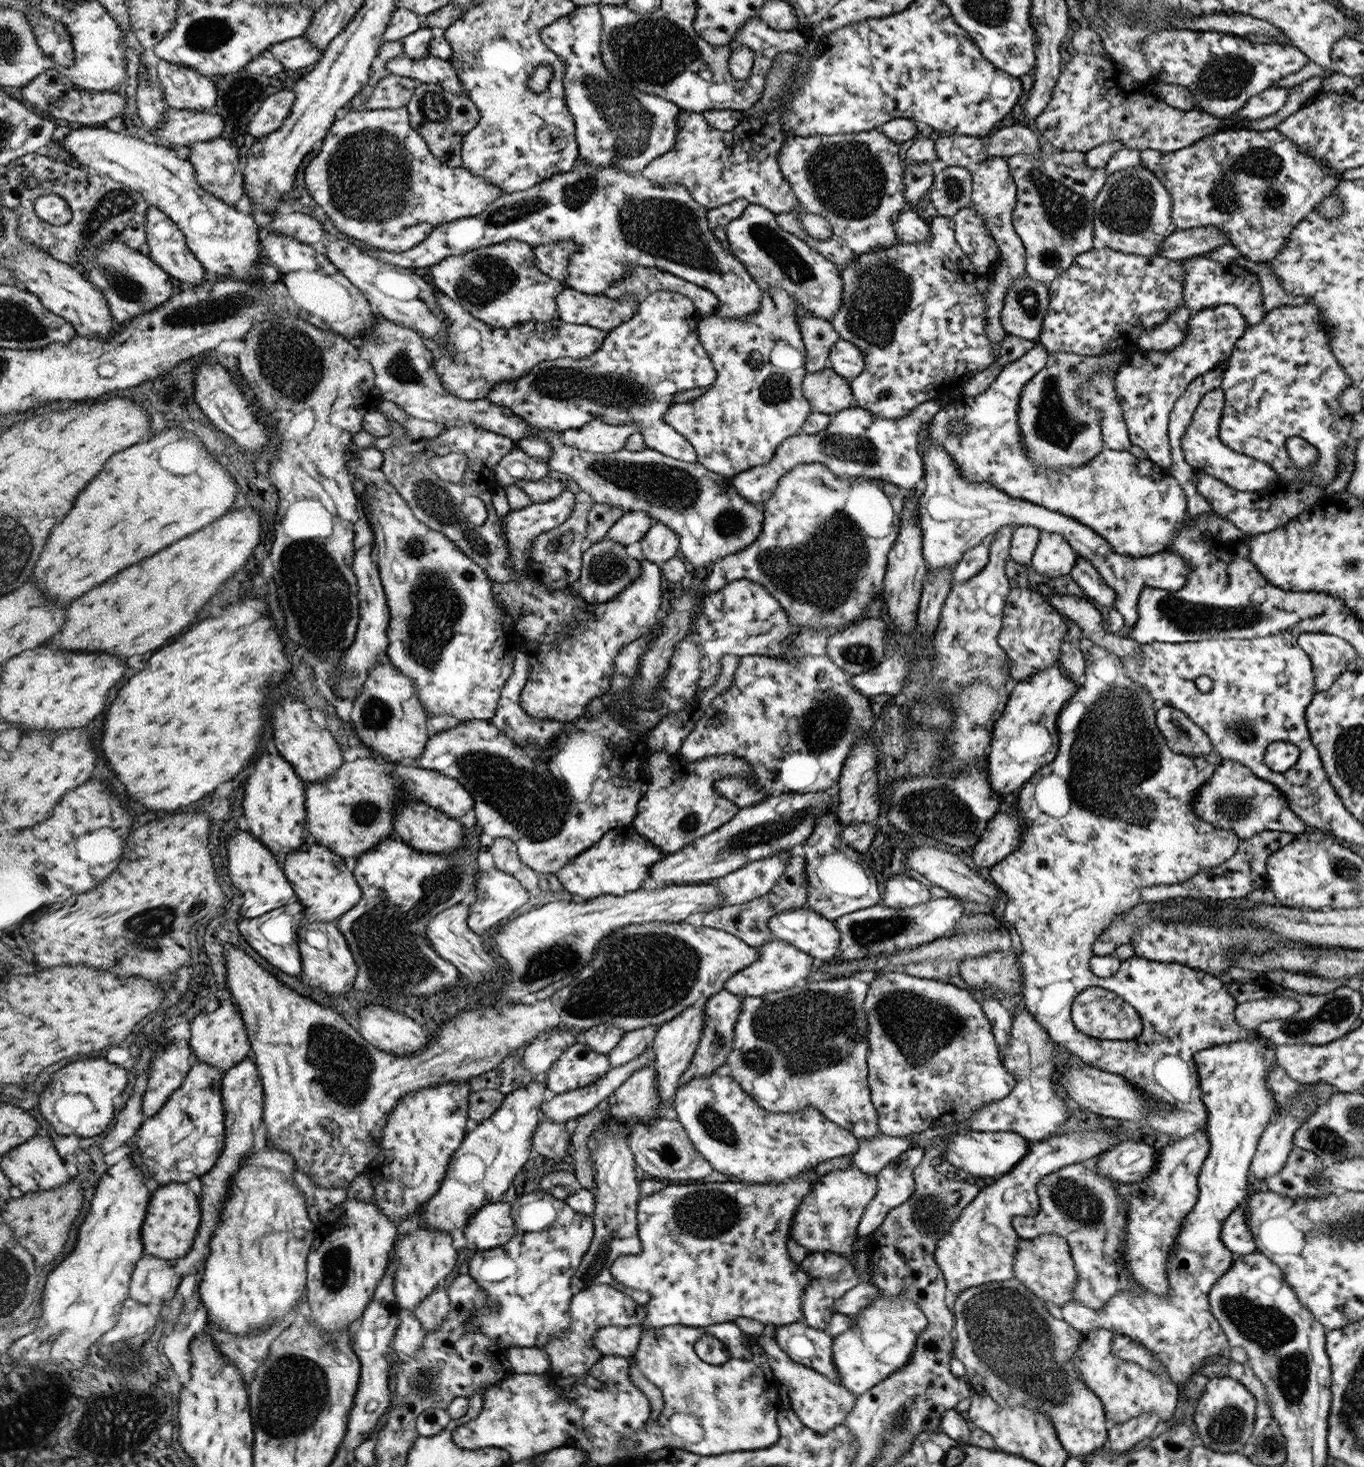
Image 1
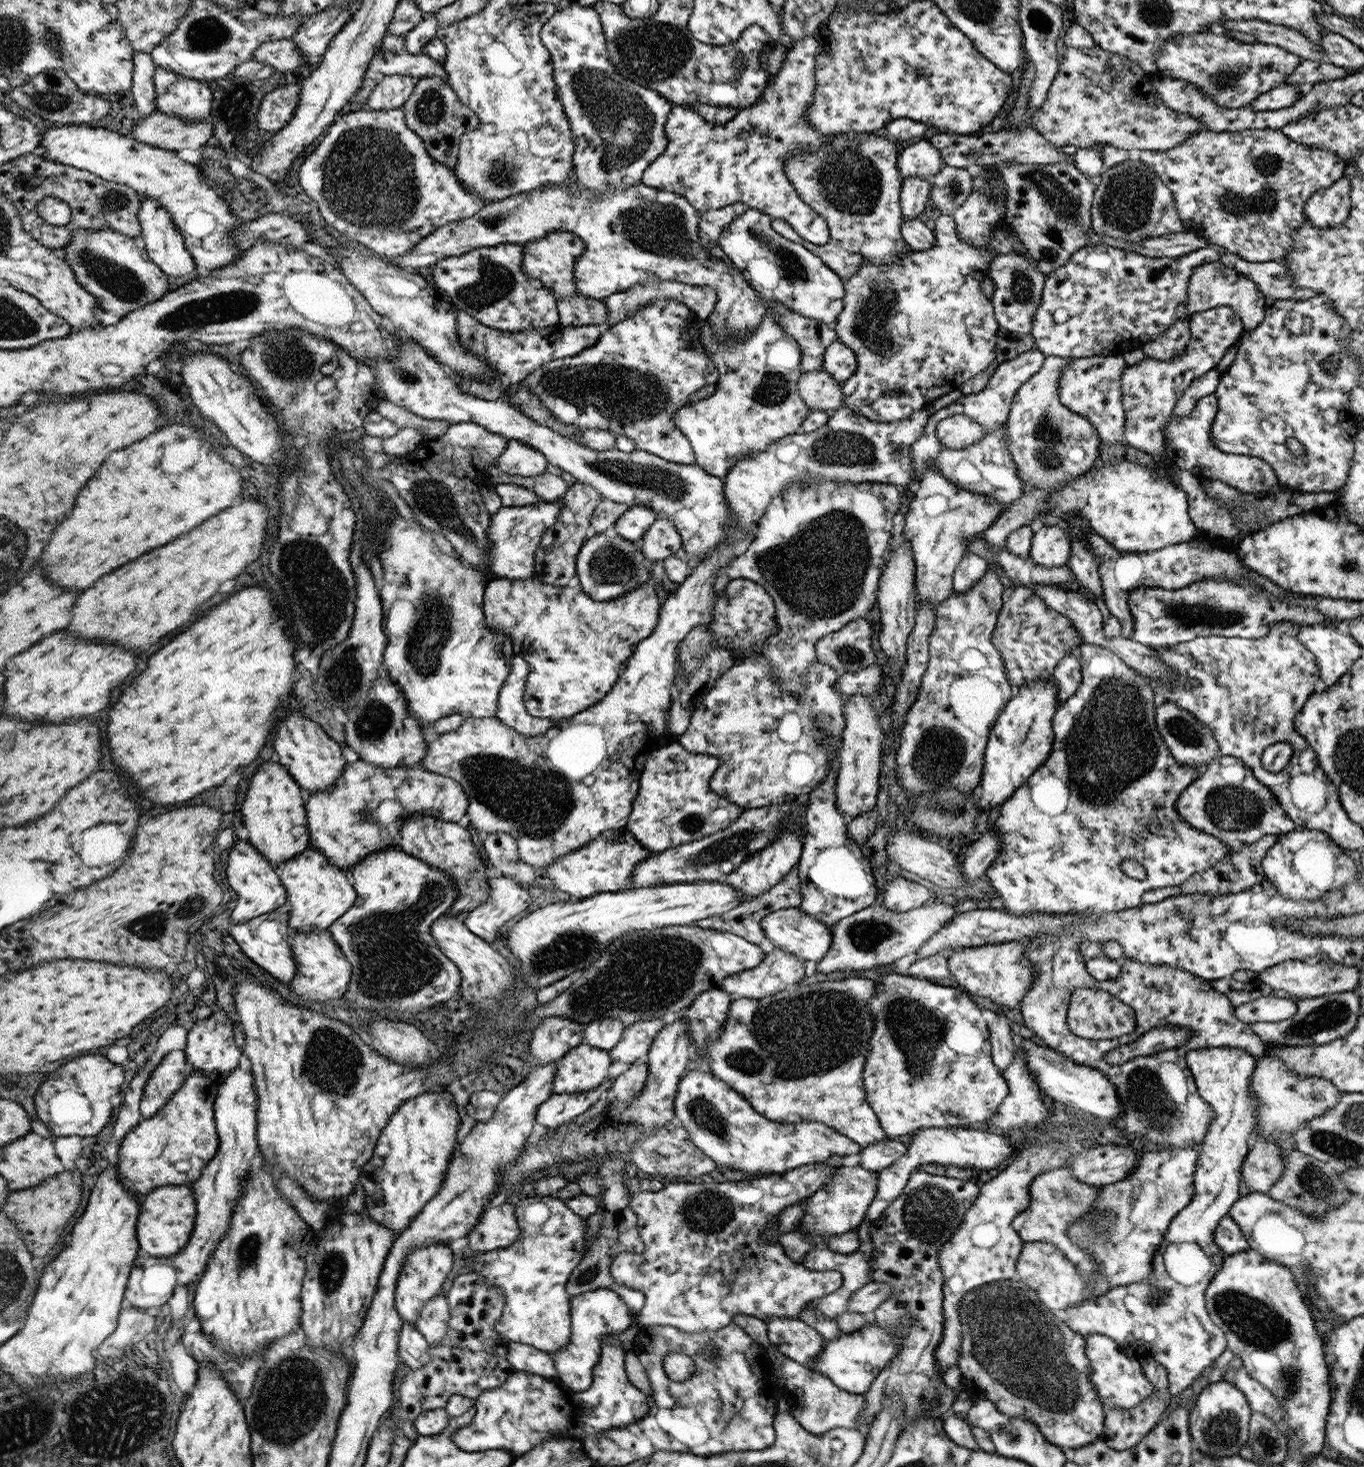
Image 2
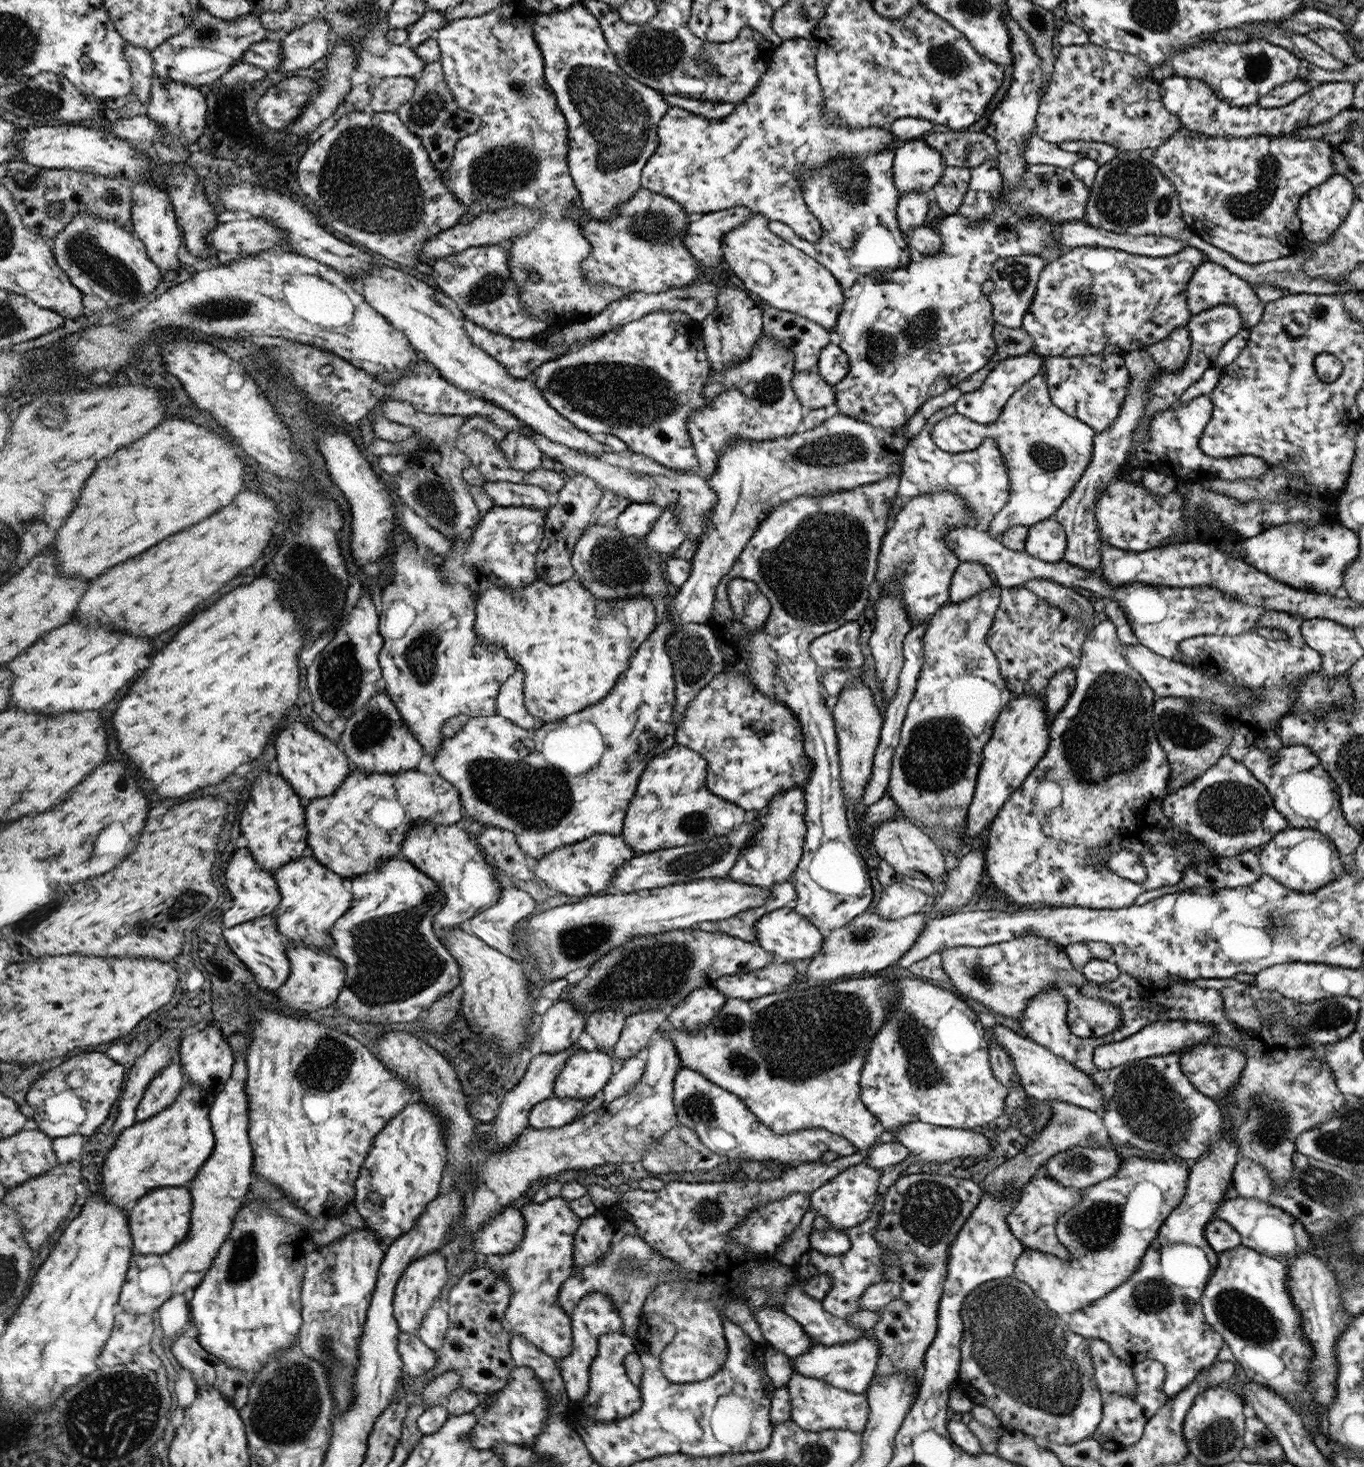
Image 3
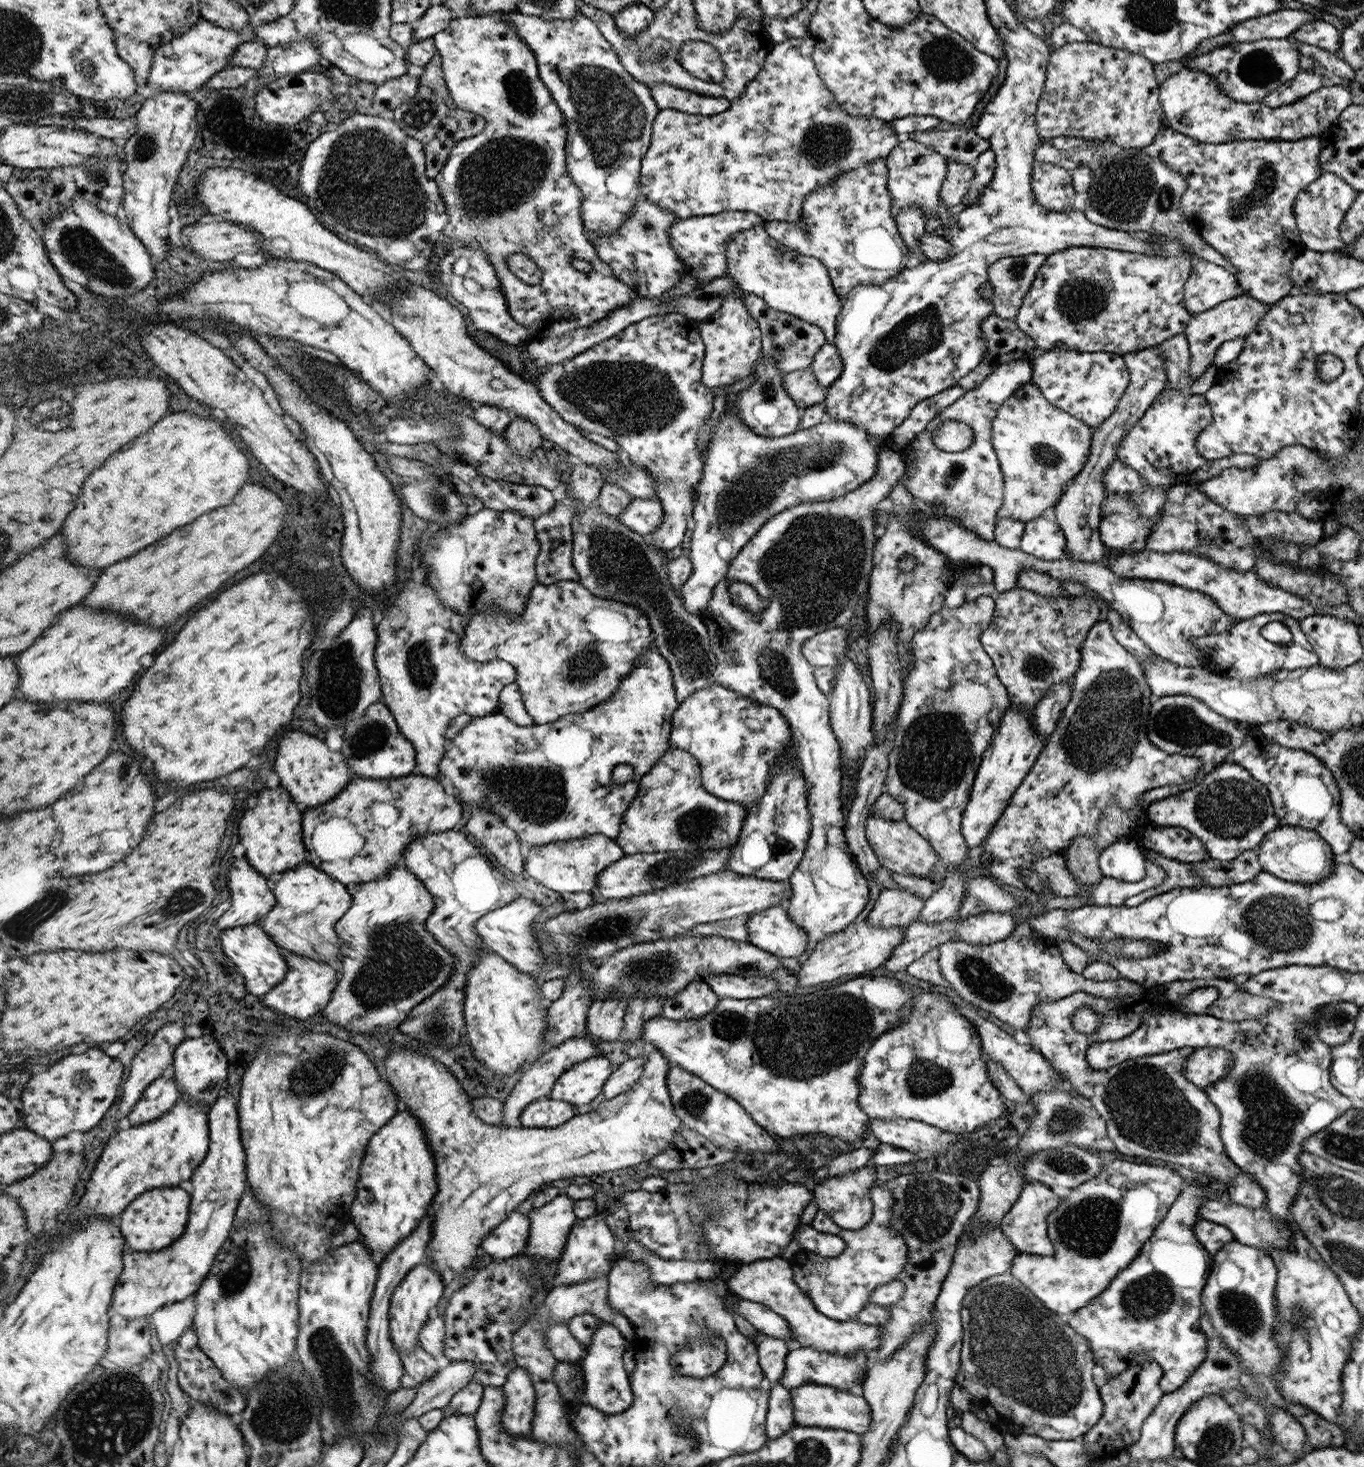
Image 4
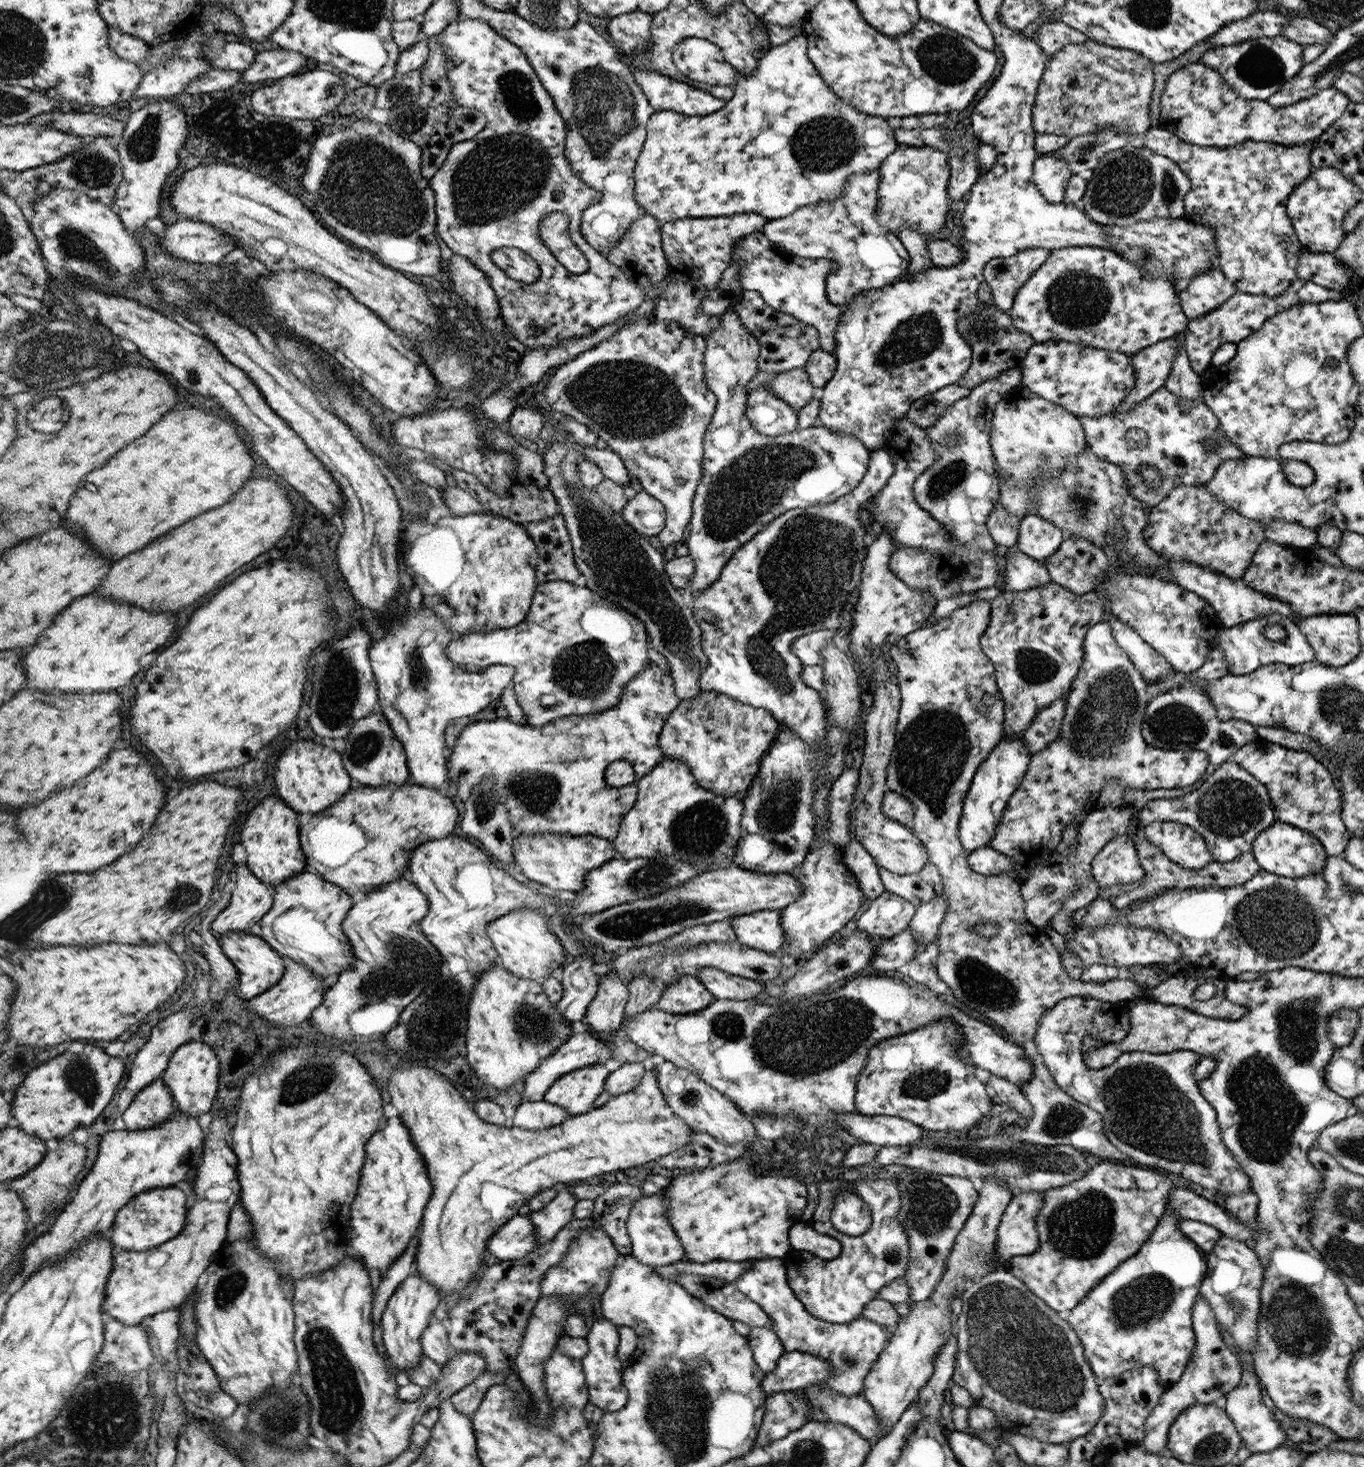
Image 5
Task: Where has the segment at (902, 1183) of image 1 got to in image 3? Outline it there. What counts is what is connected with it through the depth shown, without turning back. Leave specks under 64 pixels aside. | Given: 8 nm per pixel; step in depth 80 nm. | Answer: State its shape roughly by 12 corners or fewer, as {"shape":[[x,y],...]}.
{"shape":[[915,1122],[893,1133],[911,1155],[887,1168],[876,1201],[921,1158],[986,1157],[990,1136]]}

